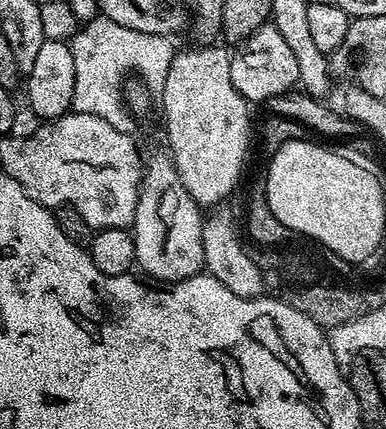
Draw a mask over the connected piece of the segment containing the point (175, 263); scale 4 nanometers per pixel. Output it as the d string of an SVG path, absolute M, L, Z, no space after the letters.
M170 155L148 159L143 174L143 187L135 211L133 235L135 238L135 263L144 268L155 282L174 282L204 271L203 221L200 205L179 181L175 163Z

